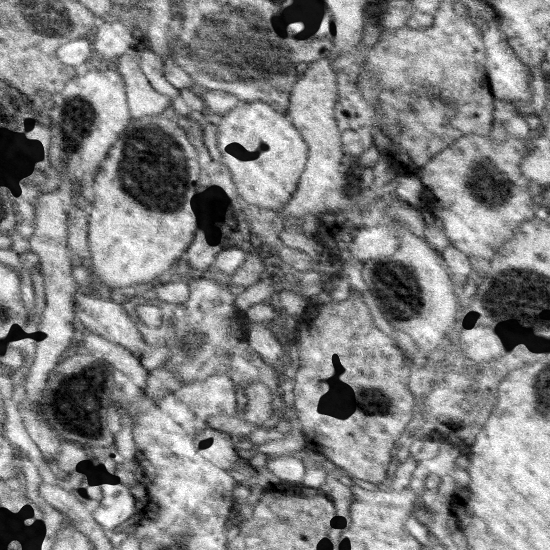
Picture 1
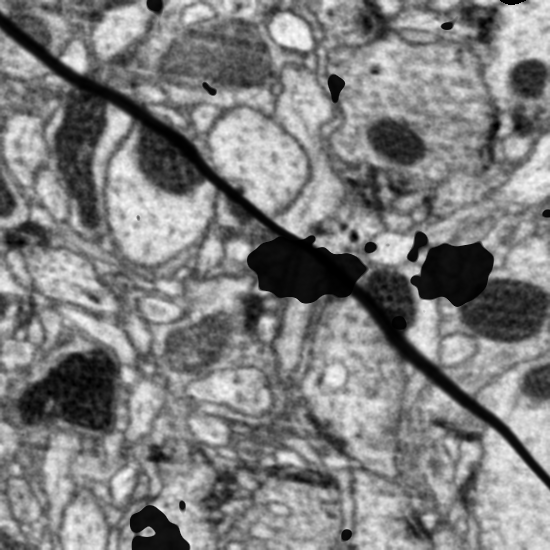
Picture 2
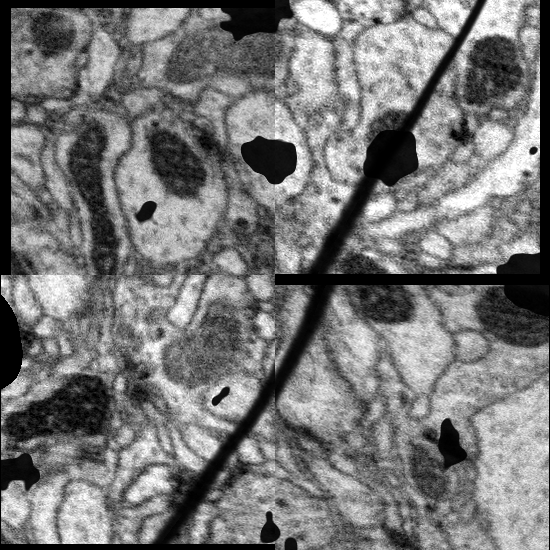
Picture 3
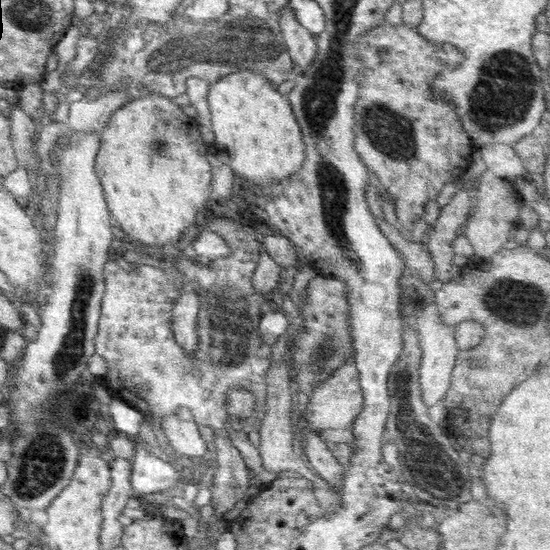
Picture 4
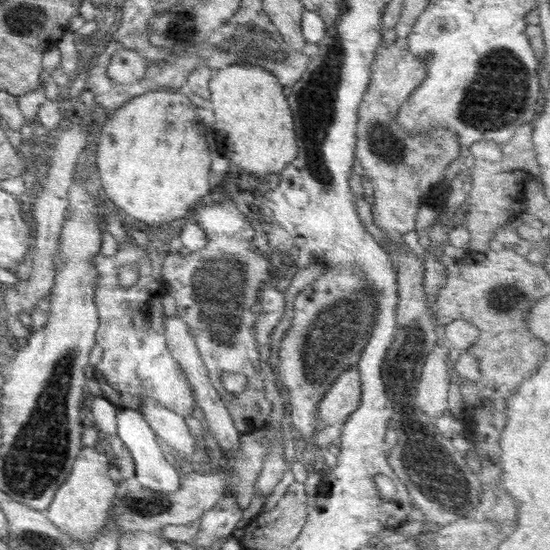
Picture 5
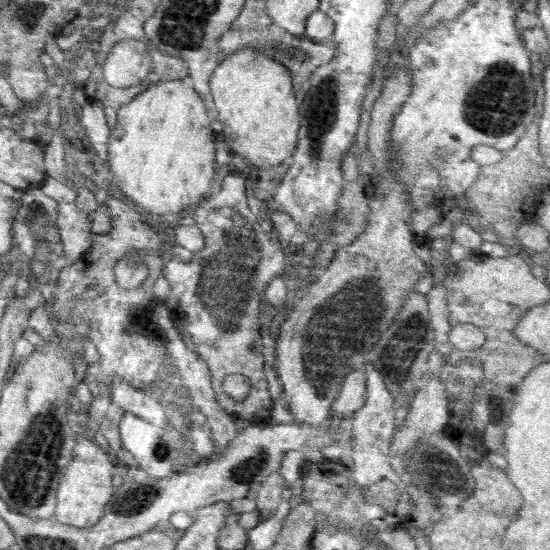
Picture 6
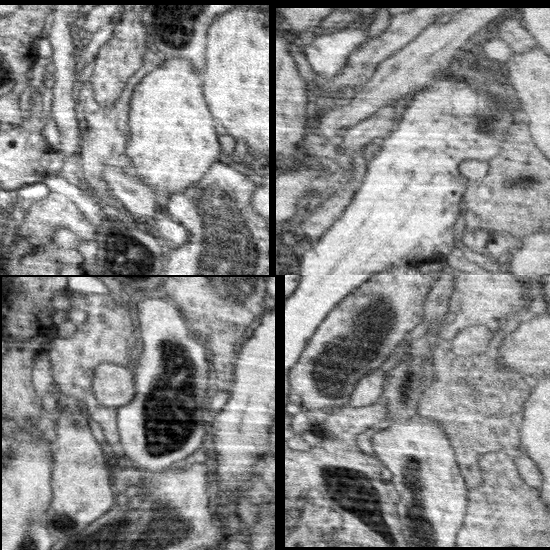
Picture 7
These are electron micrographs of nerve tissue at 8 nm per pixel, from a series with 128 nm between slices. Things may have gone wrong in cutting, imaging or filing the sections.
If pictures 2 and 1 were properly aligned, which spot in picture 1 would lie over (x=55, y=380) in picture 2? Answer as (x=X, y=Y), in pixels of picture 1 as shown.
(x=44, y=397)

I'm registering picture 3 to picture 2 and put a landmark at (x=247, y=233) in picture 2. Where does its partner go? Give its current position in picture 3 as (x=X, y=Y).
(x=246, y=255)

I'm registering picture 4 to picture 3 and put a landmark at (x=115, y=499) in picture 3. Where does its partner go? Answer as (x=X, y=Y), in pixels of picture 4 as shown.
(x=108, y=504)

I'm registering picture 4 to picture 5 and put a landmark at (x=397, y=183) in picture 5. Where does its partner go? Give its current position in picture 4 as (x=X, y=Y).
(x=403, y=183)

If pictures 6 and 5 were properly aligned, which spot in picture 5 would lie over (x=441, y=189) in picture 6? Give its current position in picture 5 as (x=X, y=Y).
(x=437, y=189)

